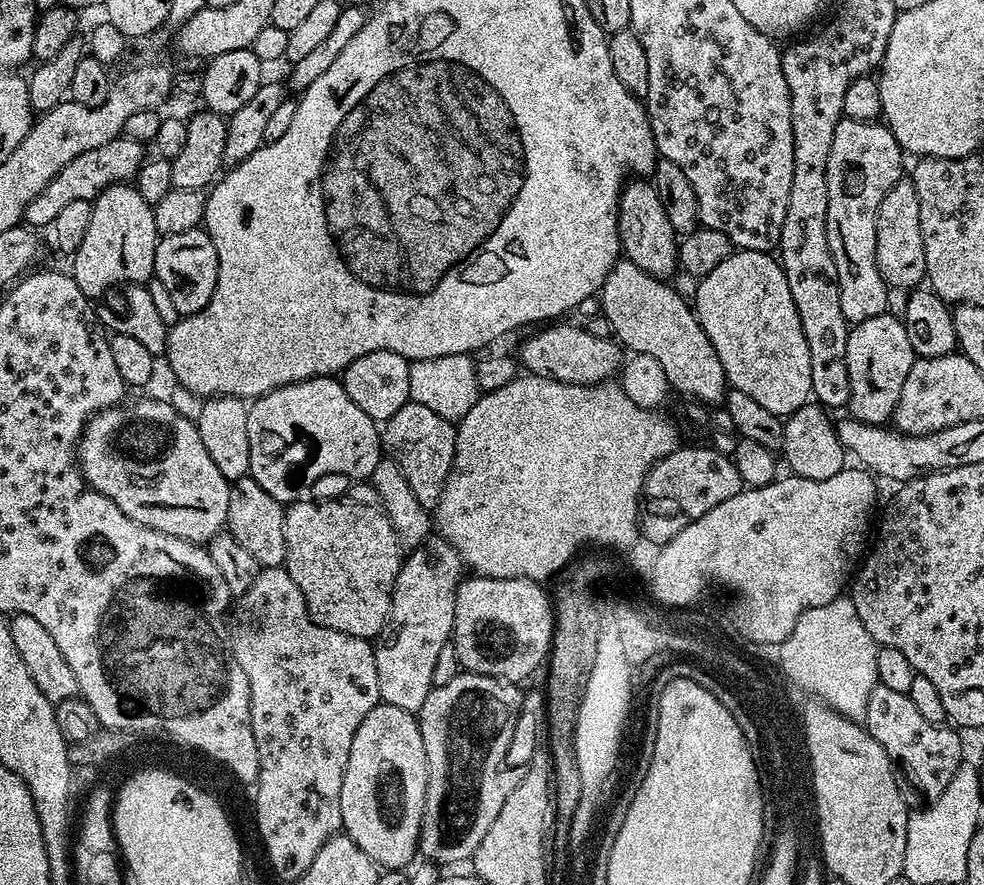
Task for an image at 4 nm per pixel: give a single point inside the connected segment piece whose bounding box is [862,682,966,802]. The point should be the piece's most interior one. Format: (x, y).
(930, 754)

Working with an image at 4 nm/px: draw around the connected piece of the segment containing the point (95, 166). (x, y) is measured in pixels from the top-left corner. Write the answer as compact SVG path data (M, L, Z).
M117 138L106 142L106 146L98 146L98 150L86 150L86 154L78 154L78 158L74 158L74 162L66 162L66 166L62 166L62 170L54 174L54 178L38 194L38 198L34 198L30 206L26 206L24 220L32 226L51 225L52 220L58 218L58 213L69 202L93 201L103 188L131 181L146 159L144 152L146 152L145 145L139 144L138 141Z

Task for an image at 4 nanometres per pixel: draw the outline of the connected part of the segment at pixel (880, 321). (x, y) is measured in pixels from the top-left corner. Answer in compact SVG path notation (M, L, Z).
M885 314L878 318L866 318L866 322L851 325L846 342L846 370L850 378L850 398L846 405L850 416L862 423L887 425L891 421L894 410L898 406L898 398L902 398L902 385L906 383L906 374L910 374L910 366L917 360L915 350L910 346L910 338L906 338L903 319L899 315Z

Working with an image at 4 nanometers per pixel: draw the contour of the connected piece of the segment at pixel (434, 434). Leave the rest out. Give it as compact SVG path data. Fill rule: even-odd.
M409 402L398 414L383 421L380 443L387 459L398 462L402 474L406 474L406 482L410 482L410 490L414 490L418 502L422 502L424 508L435 509L442 498L442 490L446 490L454 462L456 429L453 421L434 414L427 406Z

